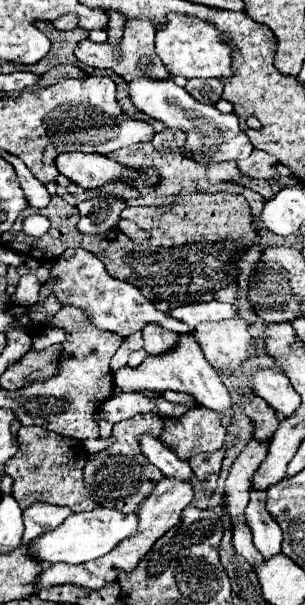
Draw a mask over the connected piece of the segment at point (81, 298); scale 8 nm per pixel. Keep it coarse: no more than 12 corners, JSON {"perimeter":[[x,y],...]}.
{"perimeter":[[84,248],[56,260],[42,298],[80,308],[122,338],[160,324],[192,326],[156,310],[130,282],[110,278]]}

